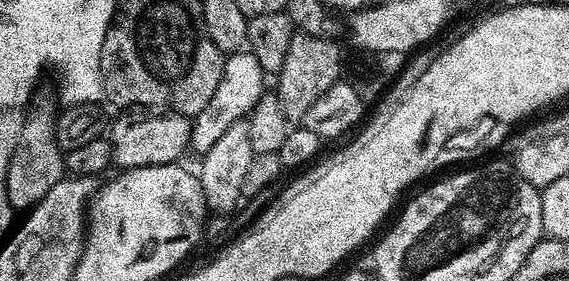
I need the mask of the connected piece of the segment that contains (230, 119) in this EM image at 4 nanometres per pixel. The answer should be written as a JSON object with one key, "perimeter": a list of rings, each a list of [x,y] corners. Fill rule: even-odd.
{"perimeter":[[[247,50],[231,52],[224,60],[220,82],[208,104],[200,113],[193,116],[190,126],[190,146],[192,151],[203,155],[216,145],[216,142],[231,128],[232,124],[241,122],[255,107],[256,101],[265,94],[264,79],[266,73],[260,69],[256,57]]]}

